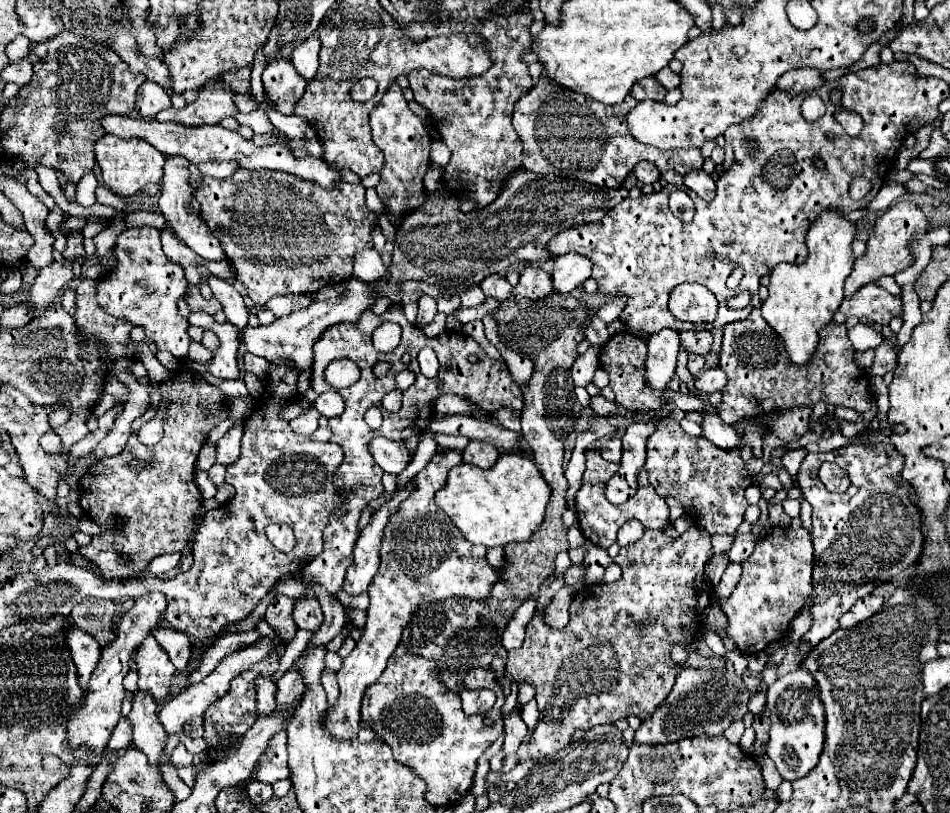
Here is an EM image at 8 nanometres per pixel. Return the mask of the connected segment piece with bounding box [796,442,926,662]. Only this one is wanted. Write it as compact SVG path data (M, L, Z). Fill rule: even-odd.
M848 444L824 454L808 454L798 470L798 486L802 496L812 504L812 544L814 544L814 576L812 576L812 594L810 594L810 614L812 626L802 636L796 658L804 662L808 654L828 638L832 632L838 630L838 618L854 606L856 600L864 598L866 594L874 592L876 588L884 586L892 578L900 576L908 566L916 564L924 552L926 536L922 532L924 520L920 506L914 502L914 490L906 480L902 480L902 466L904 458L892 444ZM824 460L832 460L840 464L850 476L850 488L842 494L832 494L818 479L818 468Z

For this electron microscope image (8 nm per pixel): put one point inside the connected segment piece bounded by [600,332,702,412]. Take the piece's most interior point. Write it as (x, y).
(623, 357)

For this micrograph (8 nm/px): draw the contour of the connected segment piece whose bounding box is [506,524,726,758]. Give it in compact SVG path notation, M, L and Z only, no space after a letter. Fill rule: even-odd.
M692 524L678 538L670 538L664 530L646 530L644 536L620 550L614 562L622 568L622 578L612 584L592 584L574 594L570 604L570 624L558 632L544 622L544 608L534 614L526 628L526 640L518 650L508 652L506 676L520 682L528 680L536 686L536 702L540 722L528 740L532 758L546 758L572 742L576 730L590 730L598 724L612 724L628 714L646 720L666 700L674 686L674 678L682 668L726 672L726 658L702 656L694 646L694 626L700 630L702 612L710 604L710 584L704 576L704 564L712 556L710 534ZM674 644L682 644L688 658L684 664L672 660Z

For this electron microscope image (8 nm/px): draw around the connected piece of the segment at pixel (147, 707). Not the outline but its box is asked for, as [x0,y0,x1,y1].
[130,692,168,770]

